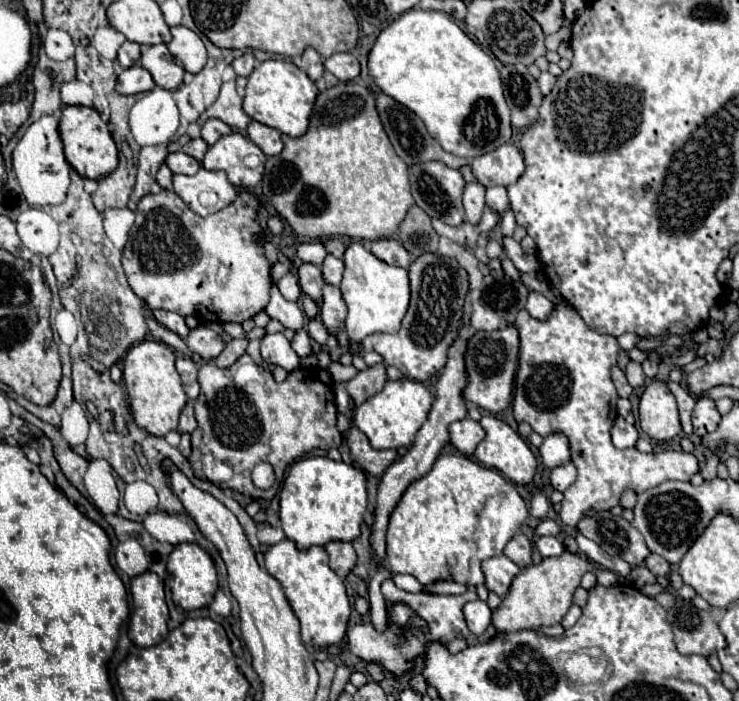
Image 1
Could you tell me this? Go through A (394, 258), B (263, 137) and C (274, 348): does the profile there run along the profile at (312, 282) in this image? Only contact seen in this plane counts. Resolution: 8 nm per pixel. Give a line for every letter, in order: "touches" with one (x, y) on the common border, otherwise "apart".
A: apart
B: apart
C: apart

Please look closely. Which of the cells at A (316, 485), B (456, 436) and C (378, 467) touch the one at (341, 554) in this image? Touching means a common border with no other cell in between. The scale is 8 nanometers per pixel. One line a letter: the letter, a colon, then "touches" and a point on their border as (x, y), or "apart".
A: touches (338, 540)
B: apart
C: apart

